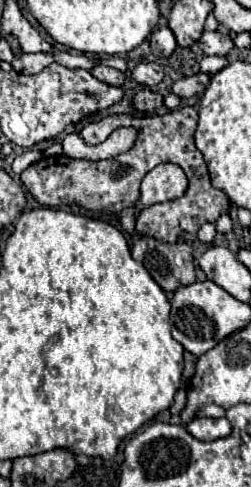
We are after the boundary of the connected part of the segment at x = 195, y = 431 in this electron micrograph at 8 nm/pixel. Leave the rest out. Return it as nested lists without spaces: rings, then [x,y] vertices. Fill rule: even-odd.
[[[197,417],[191,423],[187,423],[185,427],[195,439],[201,439],[201,441],[215,441],[215,439],[229,437],[233,433],[233,427],[227,417],[221,417],[221,419]]]

